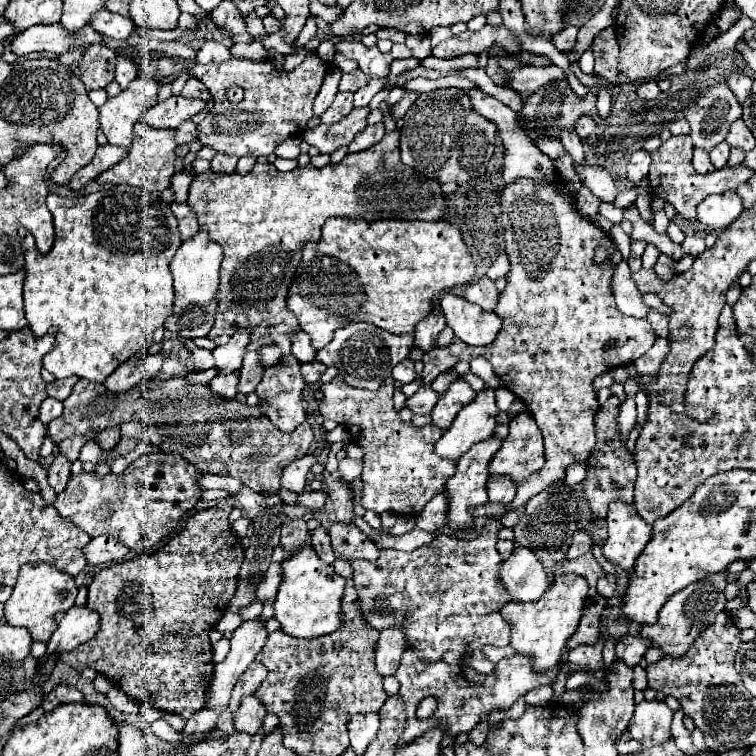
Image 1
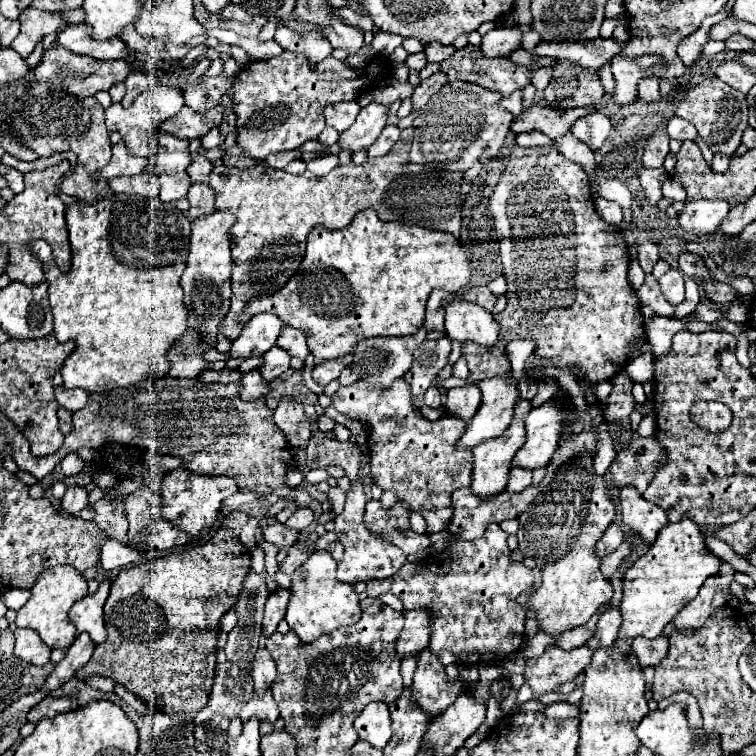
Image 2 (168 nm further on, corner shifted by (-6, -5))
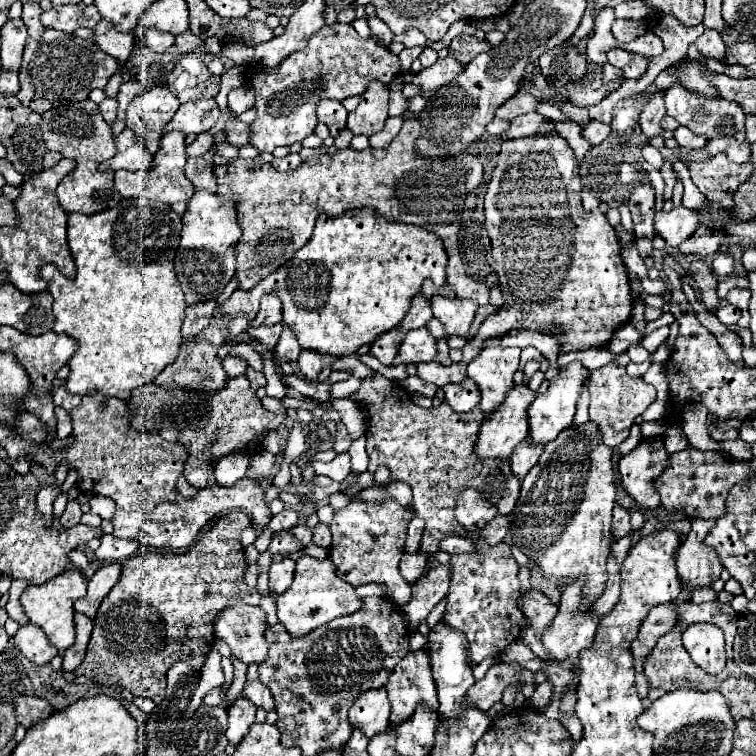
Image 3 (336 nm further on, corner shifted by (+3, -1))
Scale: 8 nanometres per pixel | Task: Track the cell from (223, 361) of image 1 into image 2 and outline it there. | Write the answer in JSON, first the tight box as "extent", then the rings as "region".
{"extent":[230,312,282,358],"region":[[[264,312],[254,316],[240,332],[240,336],[234,340],[230,356],[232,358],[250,358],[254,354],[264,354],[268,352],[274,344],[276,338],[280,336],[282,328],[280,316],[272,312]]]}

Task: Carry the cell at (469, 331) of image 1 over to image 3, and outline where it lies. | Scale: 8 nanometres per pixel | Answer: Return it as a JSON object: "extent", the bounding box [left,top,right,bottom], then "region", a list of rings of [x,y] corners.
{"extent":[431,296,477,336],"region":[[[433,296],[431,298],[433,316],[441,320],[445,326],[447,336],[467,336],[469,328],[473,324],[473,316],[477,310],[477,304],[471,300],[459,300],[459,298],[445,298],[445,296]]]}

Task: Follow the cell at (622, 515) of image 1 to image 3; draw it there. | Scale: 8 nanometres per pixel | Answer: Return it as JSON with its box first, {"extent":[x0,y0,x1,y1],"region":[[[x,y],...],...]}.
{"extent":[619,440,669,510],"region":[[[663,440],[655,444],[639,444],[635,450],[625,454],[619,462],[621,486],[629,498],[641,510],[659,508],[659,494],[653,488],[653,480],[667,468],[669,454],[663,446]]]}

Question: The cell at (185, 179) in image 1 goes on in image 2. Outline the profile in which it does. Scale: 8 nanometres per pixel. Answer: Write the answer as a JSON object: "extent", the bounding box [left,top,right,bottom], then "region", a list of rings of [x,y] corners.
{"extent":[188,154,212,182],"region":[[[196,154],[190,168],[188,168],[188,174],[190,174],[190,180],[192,182],[208,182],[208,176],[212,172],[212,162],[202,156],[202,154]]]}

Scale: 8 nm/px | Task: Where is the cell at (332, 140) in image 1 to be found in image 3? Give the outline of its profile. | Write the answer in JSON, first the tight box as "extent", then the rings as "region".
{"extent":[347,82,389,136],"region":[[[373,82],[367,92],[361,96],[359,106],[349,112],[347,118],[347,130],[353,134],[365,134],[371,136],[379,130],[383,130],[387,116],[387,100],[389,100],[389,88],[387,84]]]}

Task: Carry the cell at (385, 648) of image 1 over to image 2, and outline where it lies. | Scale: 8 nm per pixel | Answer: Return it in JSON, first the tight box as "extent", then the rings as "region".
{"extent":[396,608,432,656],"region":[[[426,608],[408,610],[408,612],[404,612],[404,618],[406,618],[406,626],[396,644],[396,648],[400,650],[400,656],[408,656],[410,652],[428,648],[430,626],[432,626],[430,610],[426,610]]]}

